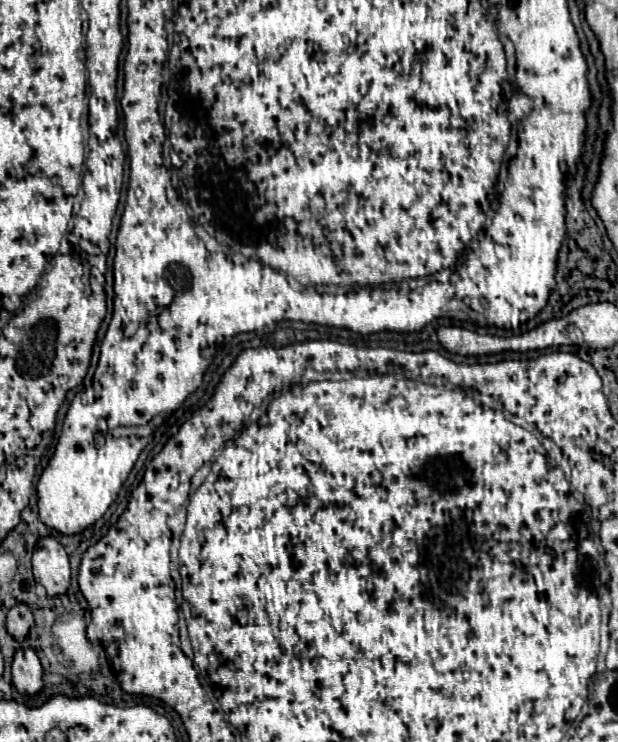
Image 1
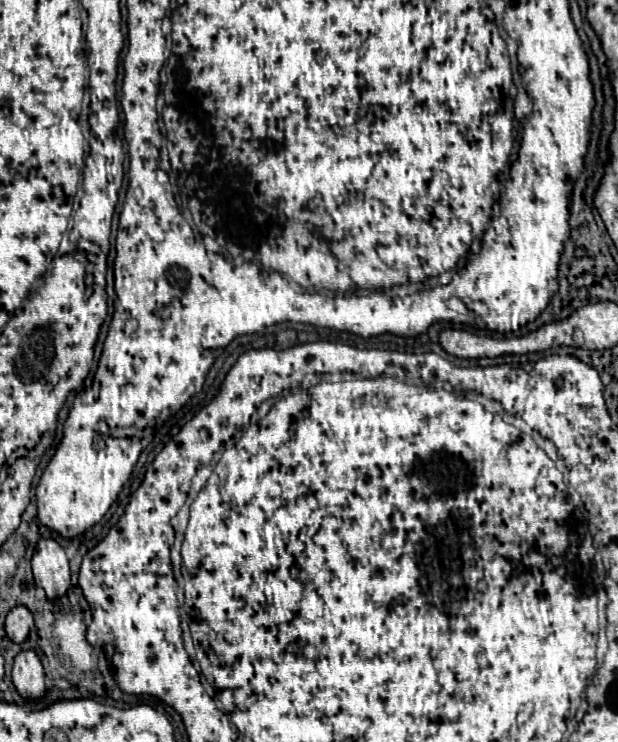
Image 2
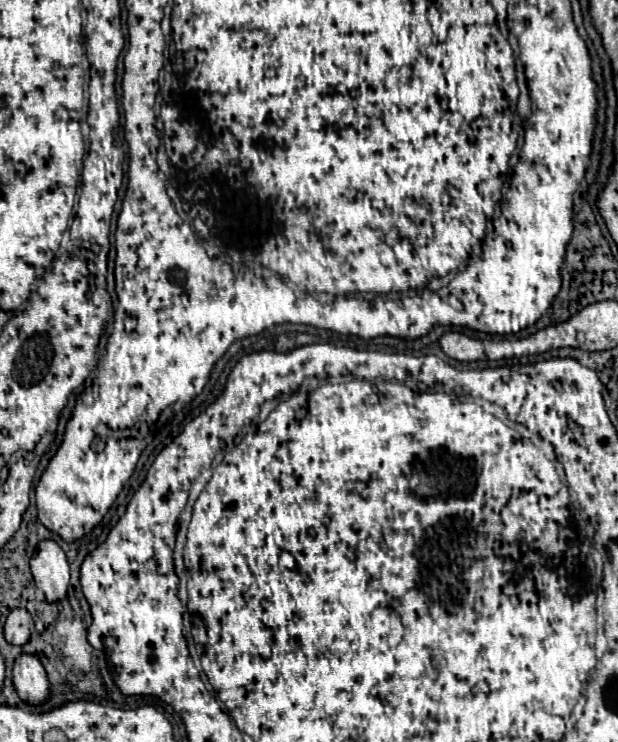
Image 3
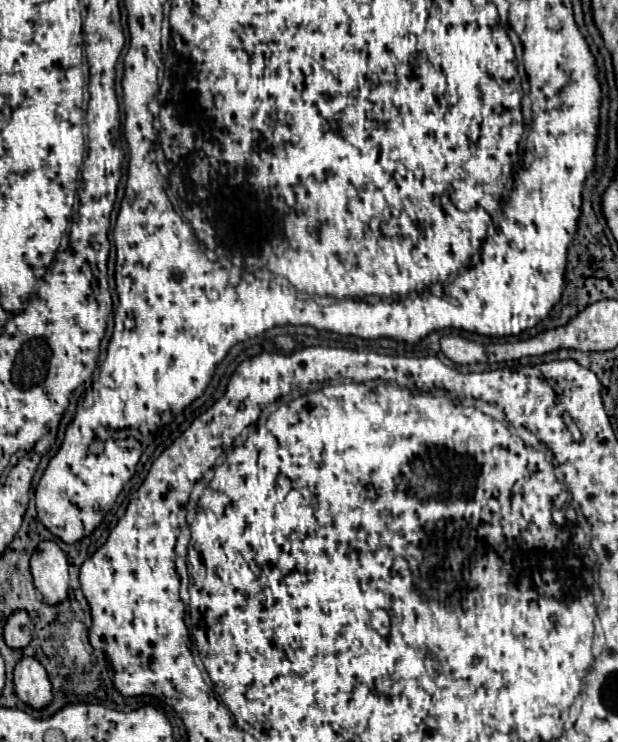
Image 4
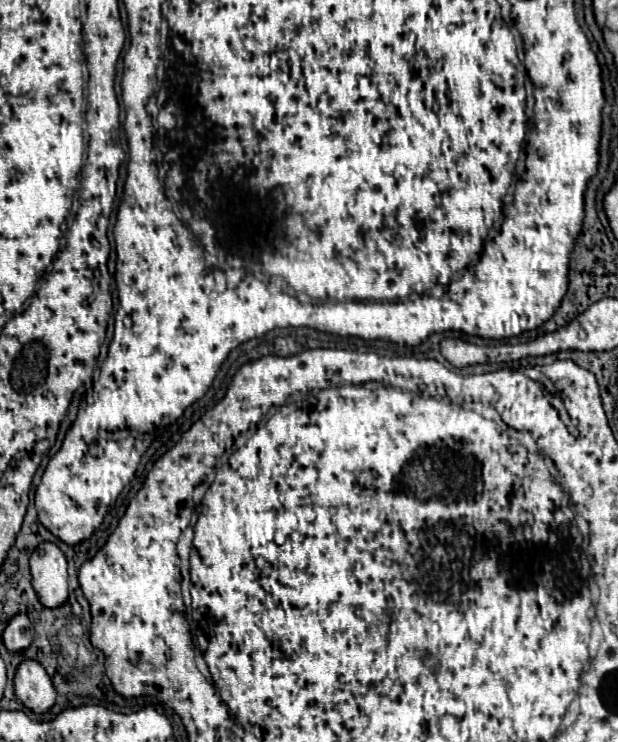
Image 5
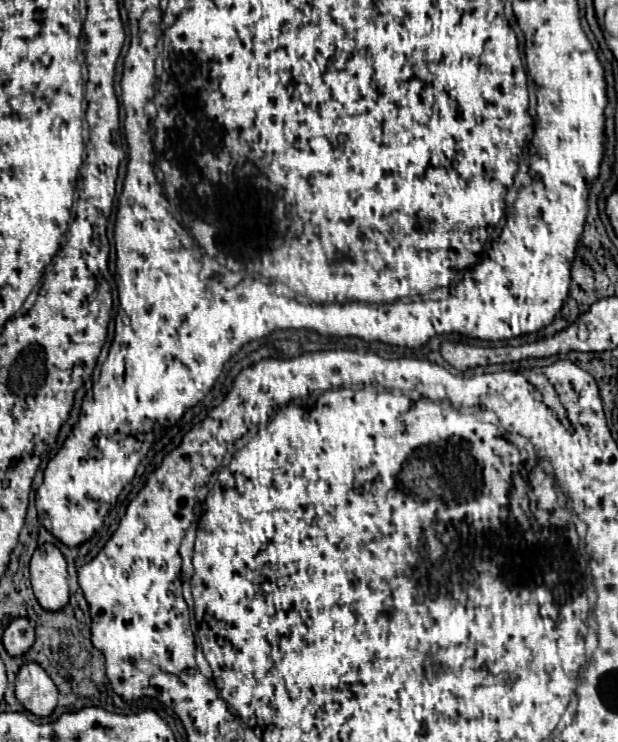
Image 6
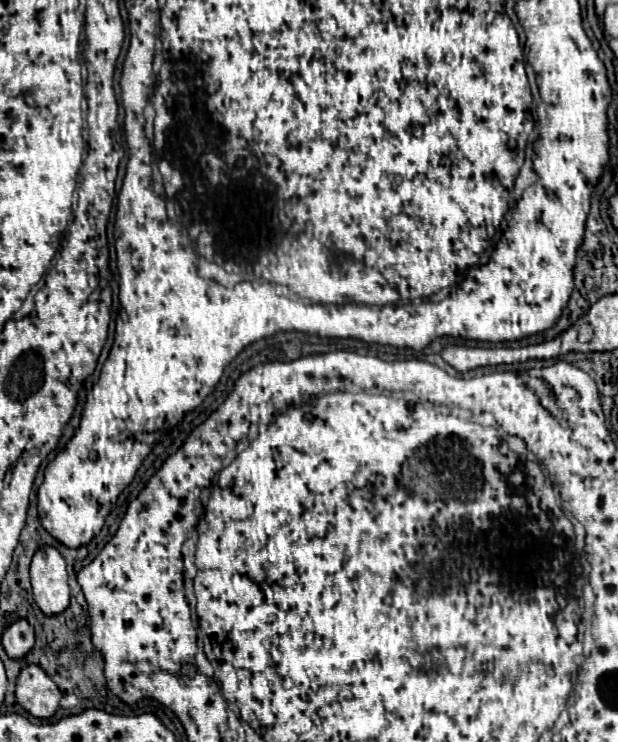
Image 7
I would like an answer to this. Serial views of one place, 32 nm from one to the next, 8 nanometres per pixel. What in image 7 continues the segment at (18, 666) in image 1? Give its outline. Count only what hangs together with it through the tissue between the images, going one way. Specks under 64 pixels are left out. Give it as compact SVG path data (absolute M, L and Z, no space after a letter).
M36 664L26 666L16 680L18 704L36 718L54 716L62 694L52 678Z

